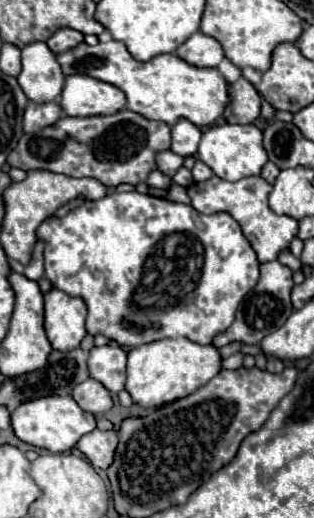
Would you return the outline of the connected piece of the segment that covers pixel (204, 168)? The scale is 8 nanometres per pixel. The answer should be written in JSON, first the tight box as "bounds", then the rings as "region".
{"bounds":[191,160,213,182],"region":[[[197,160],[195,166],[193,166],[193,170],[191,170],[191,174],[193,174],[195,182],[203,182],[203,180],[209,180],[213,176],[213,170],[205,162]]]}

